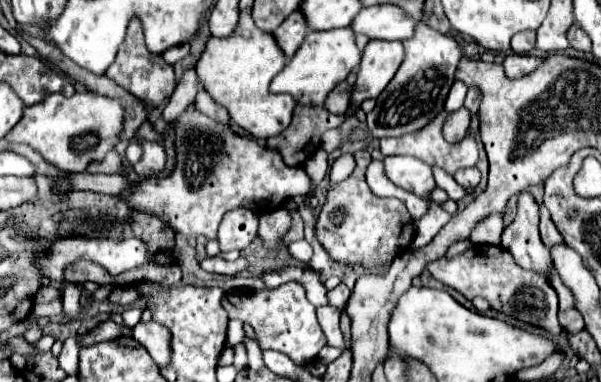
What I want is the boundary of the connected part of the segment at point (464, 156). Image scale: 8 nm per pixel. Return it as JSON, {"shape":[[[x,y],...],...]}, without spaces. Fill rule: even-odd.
{"shape":[[[439,113],[431,123],[427,123],[427,127],[411,133],[411,135],[403,135],[399,139],[381,139],[381,153],[383,155],[413,155],[421,161],[425,161],[427,165],[439,165],[441,169],[445,169],[449,175],[453,175],[457,169],[463,167],[473,167],[477,163],[477,141],[473,137],[465,137],[461,143],[451,145],[443,139],[441,127],[443,121],[447,119],[447,113]]]}

